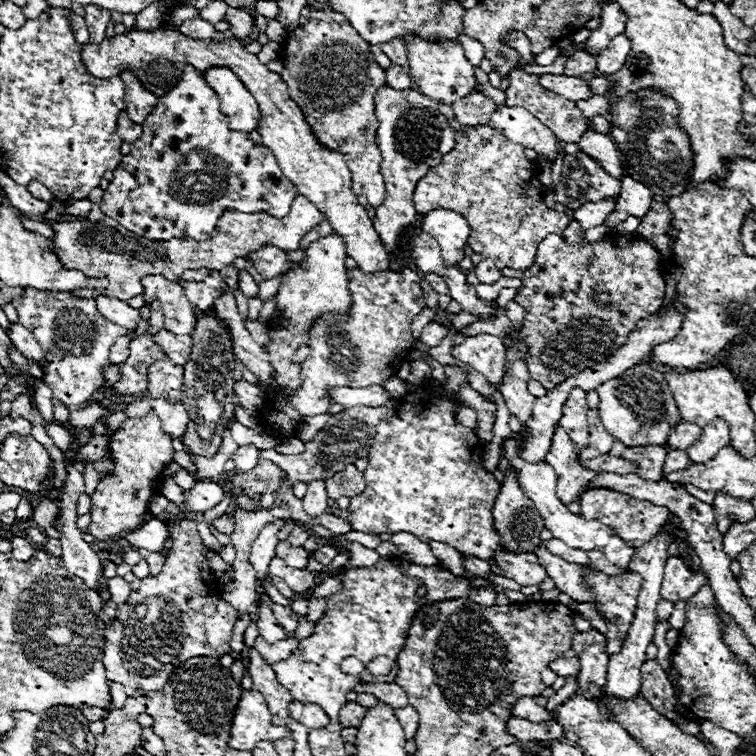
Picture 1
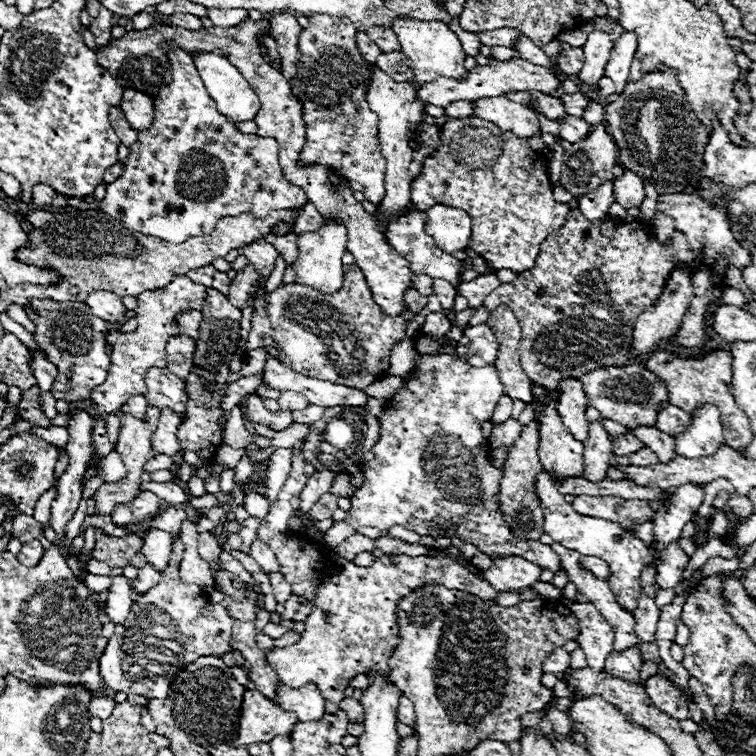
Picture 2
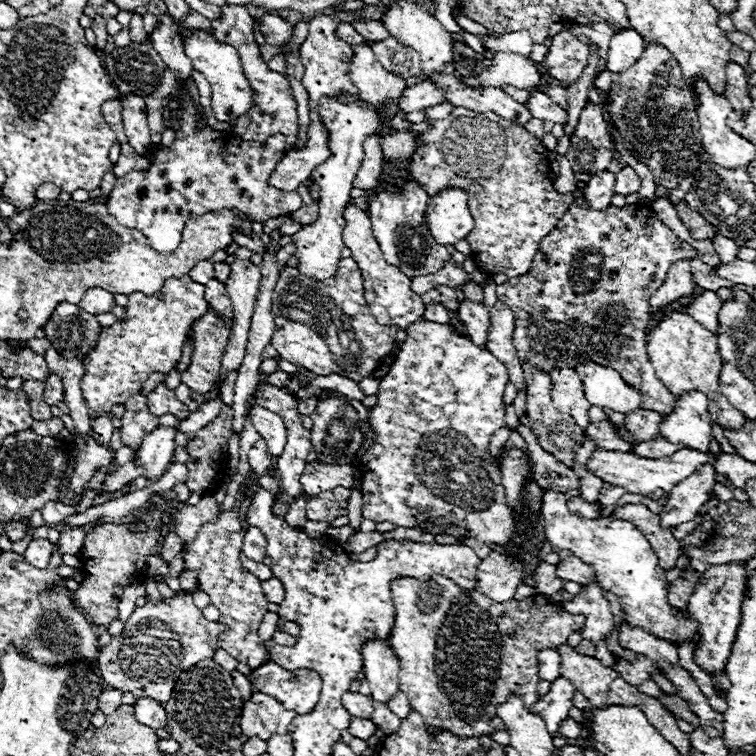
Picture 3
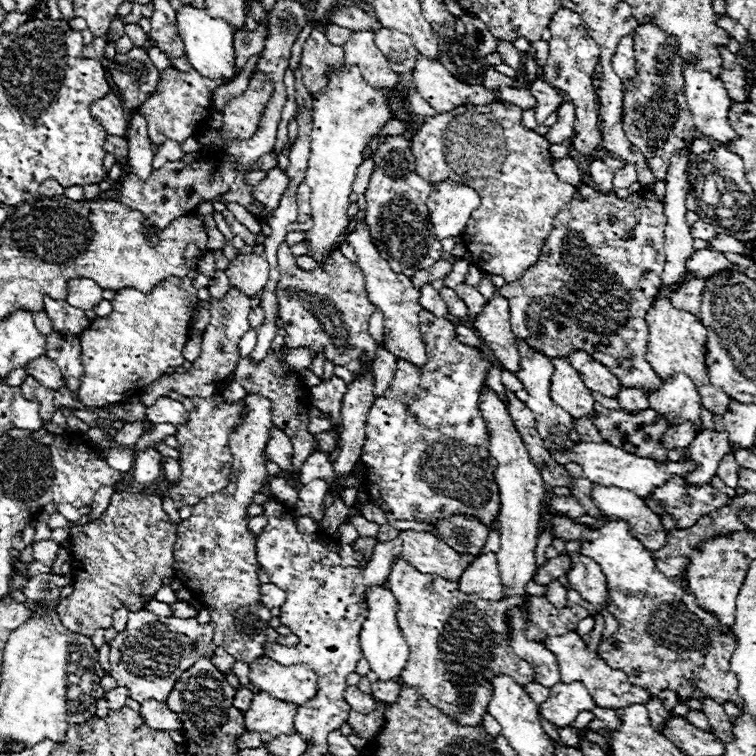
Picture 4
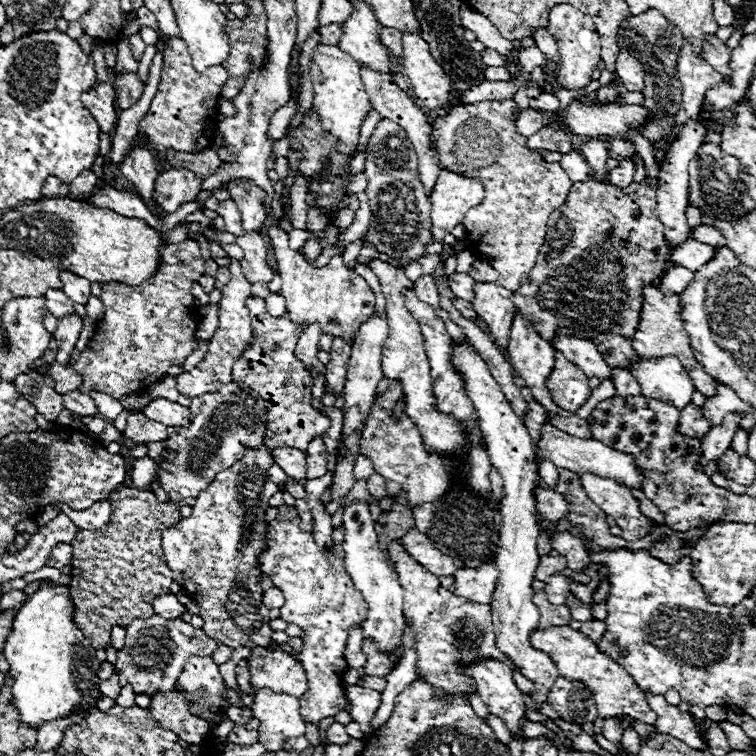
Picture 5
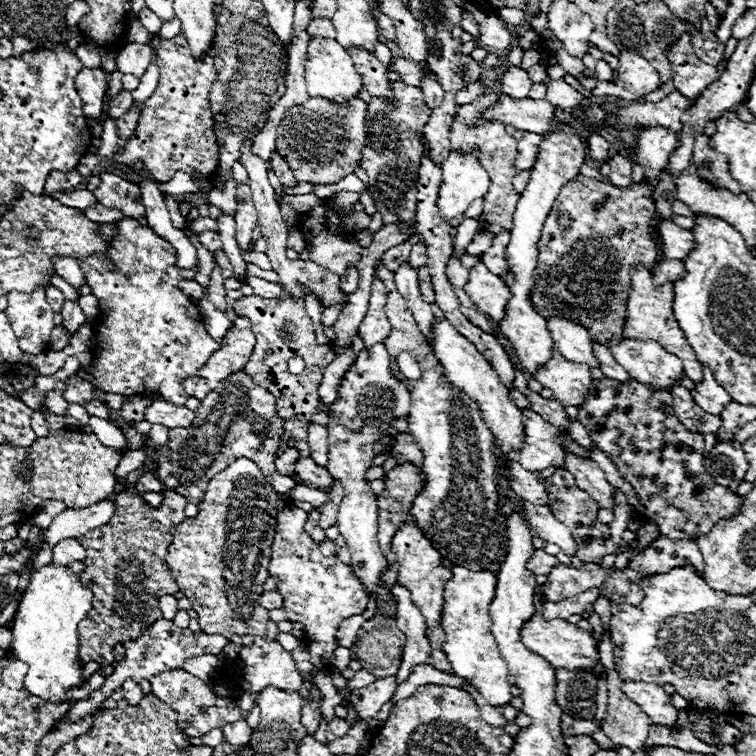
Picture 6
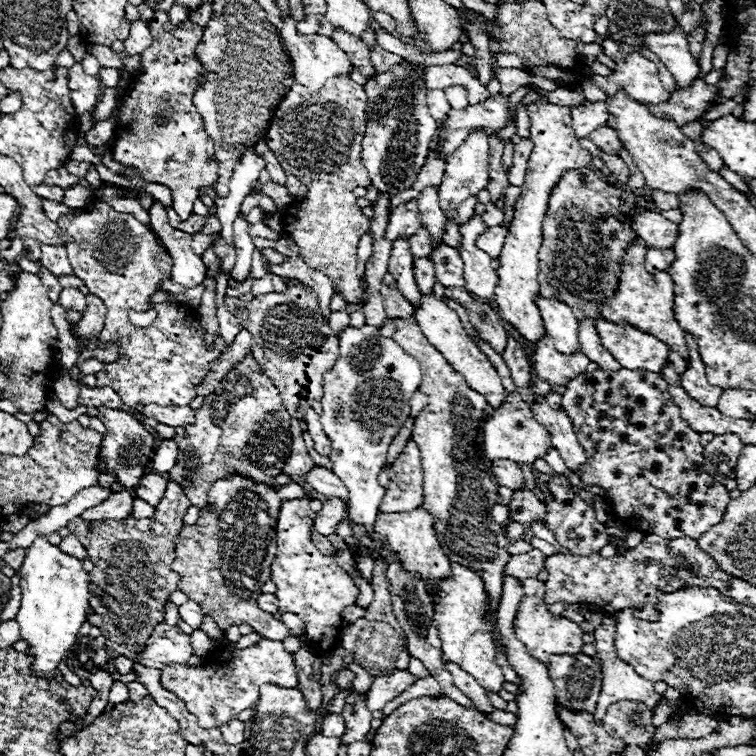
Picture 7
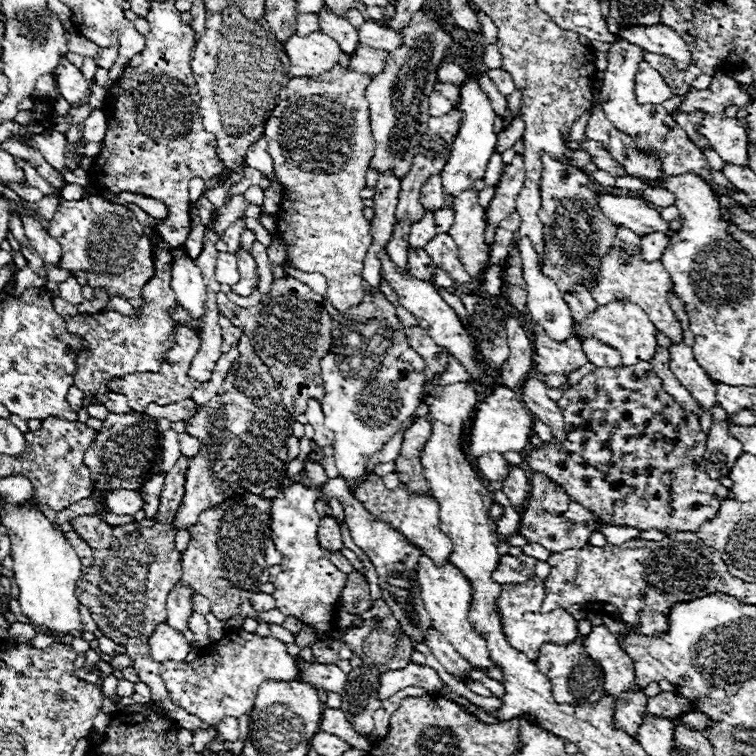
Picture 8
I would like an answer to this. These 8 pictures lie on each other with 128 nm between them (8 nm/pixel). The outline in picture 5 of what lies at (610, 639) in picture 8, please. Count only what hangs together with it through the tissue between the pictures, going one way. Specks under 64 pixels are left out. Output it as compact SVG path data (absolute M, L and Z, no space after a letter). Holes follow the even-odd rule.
M650 690L644 692L648 698L648 704L652 706L652 710L656 712L656 722L654 728L662 734L670 734L678 740L682 740L686 746L694 748L694 750L704 750L708 748L708 744L698 736L696 732L696 724L692 720L692 716L688 712L680 712L678 706L672 706L666 702L666 698L662 694L652 694Z

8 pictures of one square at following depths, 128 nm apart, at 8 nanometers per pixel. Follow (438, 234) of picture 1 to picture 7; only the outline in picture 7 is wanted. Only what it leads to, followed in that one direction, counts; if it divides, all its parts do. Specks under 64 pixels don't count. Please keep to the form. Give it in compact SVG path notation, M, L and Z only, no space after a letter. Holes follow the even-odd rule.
M476 130L472 132L448 158L446 158L446 168L444 168L444 178L440 184L440 208L442 210L456 210L458 204L462 204L468 196L476 196L480 190L484 190L490 182L488 178L488 136L492 132L486 130Z

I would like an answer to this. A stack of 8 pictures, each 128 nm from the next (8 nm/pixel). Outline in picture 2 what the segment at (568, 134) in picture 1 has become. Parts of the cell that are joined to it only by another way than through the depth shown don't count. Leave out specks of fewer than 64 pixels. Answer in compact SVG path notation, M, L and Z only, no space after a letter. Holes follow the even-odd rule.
M534 92L530 100L536 102L536 104L540 106L540 112L542 112L546 118L550 118L550 120L560 120L560 118L566 116L560 98L550 98L550 96L546 96L546 94Z

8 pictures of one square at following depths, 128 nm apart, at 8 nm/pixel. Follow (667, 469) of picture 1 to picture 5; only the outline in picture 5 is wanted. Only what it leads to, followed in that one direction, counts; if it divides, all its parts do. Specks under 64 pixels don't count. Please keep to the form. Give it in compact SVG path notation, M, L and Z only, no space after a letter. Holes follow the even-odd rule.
M612 368L612 378L610 378L616 386L616 394L618 396L638 396L640 392L640 384L636 382L636 378L624 370L624 368Z

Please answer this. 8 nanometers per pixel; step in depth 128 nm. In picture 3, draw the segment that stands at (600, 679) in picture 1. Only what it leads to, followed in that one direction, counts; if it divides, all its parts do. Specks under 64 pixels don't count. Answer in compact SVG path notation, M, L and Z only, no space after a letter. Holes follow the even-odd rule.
M598 584L582 586L580 594L576 594L574 600L564 602L562 608L566 612L586 616L582 638L592 640L594 644L614 630L614 616L610 612L610 602L606 600L604 590Z

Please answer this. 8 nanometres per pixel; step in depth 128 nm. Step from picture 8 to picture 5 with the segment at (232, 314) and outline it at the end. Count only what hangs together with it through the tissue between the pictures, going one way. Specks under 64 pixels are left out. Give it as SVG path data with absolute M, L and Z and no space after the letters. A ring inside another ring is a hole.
M250 296L246 302L252 320L252 346L242 354L234 364L232 378L248 384L256 390L268 404L268 422L266 422L266 448L270 454L280 446L296 446L298 450L307 450L308 442L324 434L330 428L330 420L312 408L312 370L308 370L294 354L296 342L304 332L304 326L290 320L288 312L280 318L274 318L264 298Z

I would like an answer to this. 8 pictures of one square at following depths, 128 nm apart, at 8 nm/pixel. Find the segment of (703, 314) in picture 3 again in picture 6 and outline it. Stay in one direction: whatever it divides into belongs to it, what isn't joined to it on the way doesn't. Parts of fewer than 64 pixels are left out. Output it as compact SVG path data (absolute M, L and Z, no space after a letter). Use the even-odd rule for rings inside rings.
M660 258L660 262L656 262L656 266L652 268L652 276L654 276L656 284L674 282L680 276L684 276L684 264L682 262L668 262L666 258Z

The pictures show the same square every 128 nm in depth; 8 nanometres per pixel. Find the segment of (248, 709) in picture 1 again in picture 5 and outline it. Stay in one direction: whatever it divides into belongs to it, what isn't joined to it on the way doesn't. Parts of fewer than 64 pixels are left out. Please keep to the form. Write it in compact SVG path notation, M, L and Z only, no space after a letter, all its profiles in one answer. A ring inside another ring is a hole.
M260 688L254 694L252 712L260 720L258 742L266 752L282 750L288 738L298 738L306 730L306 724L300 718L298 698L288 694L276 694L268 688Z

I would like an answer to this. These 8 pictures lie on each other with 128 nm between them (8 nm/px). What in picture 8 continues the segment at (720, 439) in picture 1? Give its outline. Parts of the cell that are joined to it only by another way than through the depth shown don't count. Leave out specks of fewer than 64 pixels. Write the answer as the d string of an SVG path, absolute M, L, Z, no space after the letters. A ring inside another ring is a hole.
M616 300L604 306L598 306L592 314L588 314L588 318L574 324L574 334L594 336L600 342L616 348L622 354L624 366L634 366L638 362L650 362L656 354L656 328L648 320L648 314L640 306L628 300Z

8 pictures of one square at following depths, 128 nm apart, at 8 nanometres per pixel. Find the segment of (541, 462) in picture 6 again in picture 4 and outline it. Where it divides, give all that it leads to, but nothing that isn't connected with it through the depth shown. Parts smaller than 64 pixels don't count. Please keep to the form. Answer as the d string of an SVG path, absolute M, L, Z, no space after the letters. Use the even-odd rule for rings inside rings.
M576 442L570 450L564 452L552 452L552 458L560 462L562 466L568 462L576 462L584 470L584 478L590 482L602 484L602 486L620 486L624 490L632 490L634 494L640 494L640 498L646 498L652 494L654 488L662 486L670 476L686 476L688 472L694 470L694 462L656 462L652 458L640 458L636 454L624 452L616 446L604 444L604 442Z

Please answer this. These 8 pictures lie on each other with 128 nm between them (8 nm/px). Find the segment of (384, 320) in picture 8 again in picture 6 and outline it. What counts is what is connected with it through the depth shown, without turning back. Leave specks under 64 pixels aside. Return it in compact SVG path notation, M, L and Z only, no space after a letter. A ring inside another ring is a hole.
M378 342L370 348L362 348L356 360L346 368L338 382L338 400L330 404L330 454L328 454L328 472L340 480L344 488L344 500L338 510L338 530L346 538L346 548L352 554L352 574L366 584L370 594L378 596L378 610L386 616L396 616L396 600L384 590L378 582L380 572L386 570L388 562L378 546L378 500L366 480L366 472L376 458L374 444L390 430L394 418L406 418L410 410L410 392L406 382L398 380L392 374L392 358L388 354L386 342ZM400 352L396 356L396 364L398 364L398 374L402 374L406 380L416 380L422 374L418 362L408 352Z

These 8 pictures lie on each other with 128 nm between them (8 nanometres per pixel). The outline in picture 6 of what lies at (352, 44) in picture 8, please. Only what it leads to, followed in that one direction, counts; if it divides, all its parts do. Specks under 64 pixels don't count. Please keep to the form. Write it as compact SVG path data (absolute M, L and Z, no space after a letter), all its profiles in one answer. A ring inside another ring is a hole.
M348 46L346 50L352 56L352 62L354 62L358 74L362 76L362 82L364 82L366 90L370 92L370 96L388 98L390 96L390 82L388 82L384 64L374 54L360 50L358 46Z

